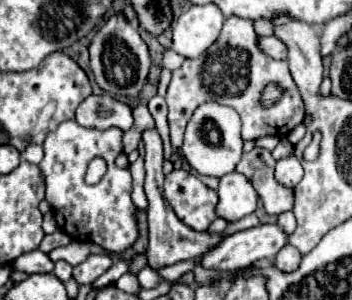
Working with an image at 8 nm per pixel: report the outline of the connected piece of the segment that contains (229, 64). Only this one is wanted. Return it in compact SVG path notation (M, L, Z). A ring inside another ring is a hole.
M241 17L225 19L225 25L217 41L201 57L185 59L185 63L173 71L165 99L169 105L167 121L169 121L173 149L181 147L185 125L191 119L191 113L199 103L205 101L217 101L221 105L233 107L243 121L241 129L243 139L259 139L265 135L285 137L305 117L305 105L299 95L299 89L295 87L295 81L291 79L287 63L275 61L265 53L261 53L257 47L257 33L253 29L253 21ZM269 83L279 83L285 89L285 93L275 107L267 109L259 103L259 95L263 87Z

